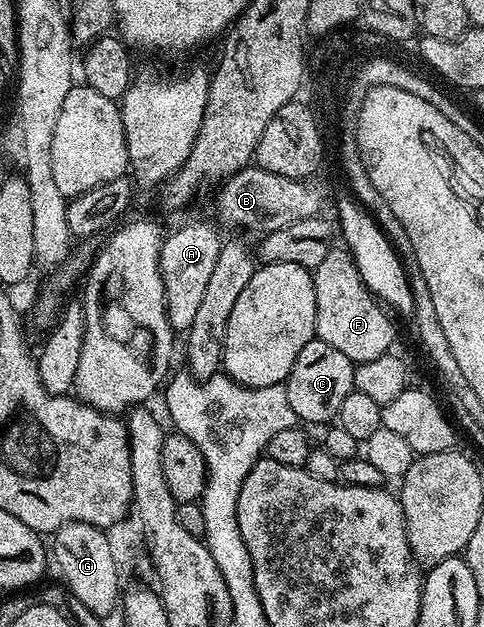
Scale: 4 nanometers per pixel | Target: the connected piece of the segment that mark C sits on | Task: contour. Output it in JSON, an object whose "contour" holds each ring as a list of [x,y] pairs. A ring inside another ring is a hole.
{"contour":[[[314,336],[310,342],[303,344],[303,352],[295,356],[295,364],[283,383],[287,401],[298,420],[302,423],[332,423],[339,408],[343,408],[343,400],[347,400],[353,390],[354,365],[350,358],[343,356],[343,352],[331,348],[331,344],[327,344],[322,338]]]}

